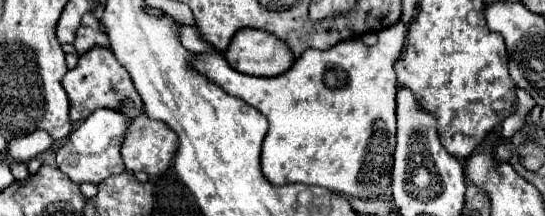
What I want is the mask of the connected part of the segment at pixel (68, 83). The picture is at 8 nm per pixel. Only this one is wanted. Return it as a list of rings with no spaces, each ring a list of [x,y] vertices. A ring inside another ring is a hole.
[[[94,47],[86,51],[78,59],[78,65],[64,75],[62,87],[70,99],[70,121],[74,125],[84,121],[96,109],[114,109],[118,113],[124,113],[128,119],[136,119],[140,113],[144,113],[142,99],[134,89],[128,71],[116,61],[114,53],[104,47]]]

